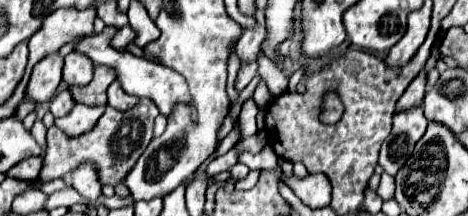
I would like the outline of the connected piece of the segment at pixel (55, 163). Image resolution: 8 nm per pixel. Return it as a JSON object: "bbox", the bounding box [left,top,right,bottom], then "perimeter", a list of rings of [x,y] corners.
{"bbox":[39,99,159,185],"perimeter":[[[139,99],[139,103],[129,111],[115,111],[113,107],[107,107],[101,119],[97,121],[97,125],[79,137],[67,137],[63,131],[59,131],[53,125],[47,131],[47,155],[43,159],[39,181],[51,181],[57,177],[65,177],[79,163],[95,161],[99,165],[99,177],[103,185],[121,183],[125,175],[133,169],[135,161],[147,149],[153,137],[153,121],[157,115],[159,115],[159,109],[155,109],[151,99]]]}

